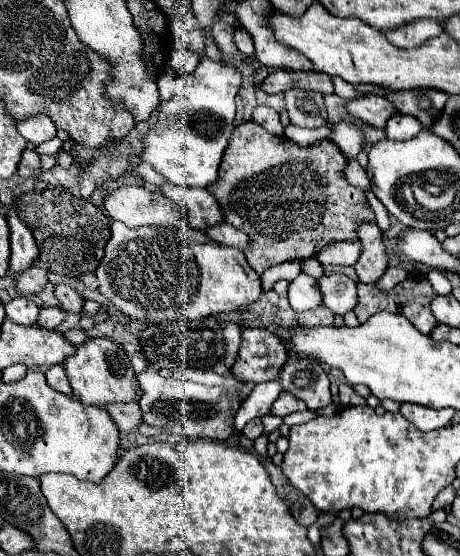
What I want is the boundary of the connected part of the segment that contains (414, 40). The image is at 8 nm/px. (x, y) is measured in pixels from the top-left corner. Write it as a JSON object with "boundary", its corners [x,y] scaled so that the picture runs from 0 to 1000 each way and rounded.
{"boundary":[[[922,34],[922,38],[900,38],[896,45],[878,45],[878,52],[843,52],[839,70],[861,85],[887,88],[887,85],[909,85],[926,70],[939,70],[957,59],[961,59],[961,45],[952,38]]]}

